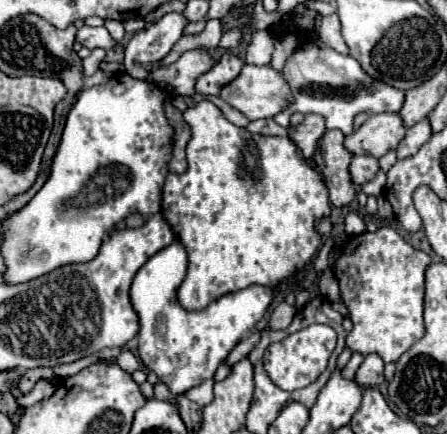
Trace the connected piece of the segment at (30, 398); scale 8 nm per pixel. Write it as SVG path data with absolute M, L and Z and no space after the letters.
M41 379L41 381L37 381L37 385L33 387L33 391L25 393L25 395L19 397L17 401L19 401L19 405L23 405L23 407L31 407L31 405L35 405L35 403L47 399L47 397L53 397L53 393L55 393L55 385L53 385L51 381L47 381L47 379Z

